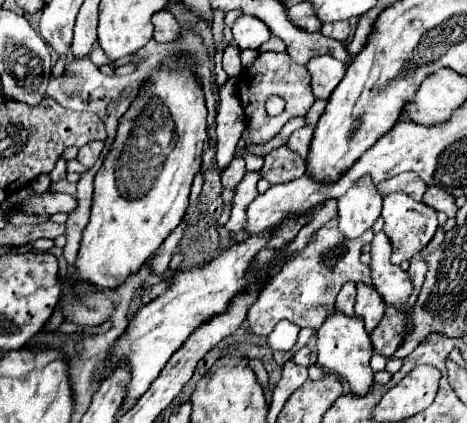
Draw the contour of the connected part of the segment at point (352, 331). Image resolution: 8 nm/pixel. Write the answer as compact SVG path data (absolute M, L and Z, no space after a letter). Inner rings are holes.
M334 311L330 315L326 315L324 323L320 325L320 329L316 331L316 349L318 349L318 363L332 371L338 373L350 387L352 393L368 393L368 387L374 385L372 381L372 369L370 369L370 357L374 355L372 343L370 343L370 335L364 329L364 321L360 317L348 317L342 311Z

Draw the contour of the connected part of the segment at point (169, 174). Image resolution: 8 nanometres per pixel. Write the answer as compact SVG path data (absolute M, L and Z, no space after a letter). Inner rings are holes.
M170 59L156 77L156 83L148 83L144 91L134 99L132 107L124 113L118 125L118 135L108 151L104 165L96 173L94 199L90 223L84 229L80 251L74 263L74 287L90 285L96 291L116 289L132 273L136 273L164 243L164 239L180 225L190 197L190 185L202 163L202 147L208 139L206 133L206 105L204 95L190 73L186 59Z

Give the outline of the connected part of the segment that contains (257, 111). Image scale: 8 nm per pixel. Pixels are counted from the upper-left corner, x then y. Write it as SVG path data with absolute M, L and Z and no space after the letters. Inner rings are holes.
M286 52L260 53L256 57L254 65L242 69L242 73L238 77L238 85L236 85L236 95L238 95L238 101L244 109L246 131L242 137L246 139L246 145L262 145L262 143L270 141L272 137L276 137L280 133L280 129L284 127L284 123L288 119L306 115L314 103L308 69L304 69L302 65L296 65ZM270 95L278 95L286 101L286 107L278 117L268 117L268 113L264 109L264 103Z

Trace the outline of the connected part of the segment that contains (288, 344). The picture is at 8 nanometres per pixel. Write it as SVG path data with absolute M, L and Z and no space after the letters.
M280 321L274 331L268 335L268 343L270 349L284 349L284 351L292 351L296 341L298 341L298 333L300 327L290 323L290 321Z

